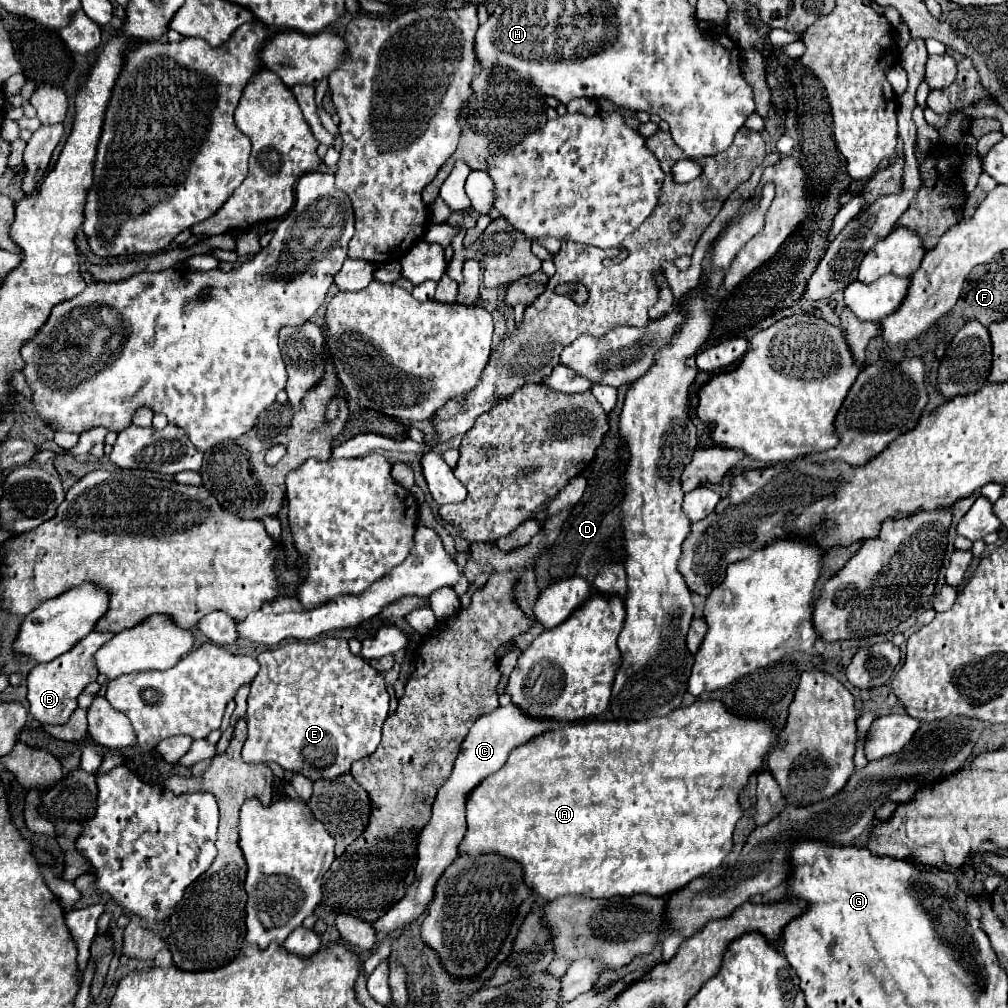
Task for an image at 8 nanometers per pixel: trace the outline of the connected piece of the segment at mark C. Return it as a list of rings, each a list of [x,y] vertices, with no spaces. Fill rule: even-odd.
[[[509,703],[507,707],[499,707],[493,713],[479,717],[473,723],[465,741],[461,743],[461,751],[455,761],[451,777],[437,791],[433,815],[429,819],[429,823],[423,827],[423,831],[419,833],[419,861],[417,861],[417,869],[415,869],[415,879],[407,887],[401,903],[395,903],[381,919],[371,923],[371,927],[375,931],[391,933],[395,929],[407,929],[413,921],[417,921],[427,911],[429,903],[433,901],[433,887],[437,885],[439,877],[447,871],[447,867],[455,861],[457,845],[461,843],[461,839],[465,835],[465,799],[467,799],[469,791],[473,787],[477,787],[477,783],[481,783],[481,779],[499,771],[513,747],[529,741],[531,737],[545,733],[547,729],[553,729],[553,725],[555,725],[555,721],[551,721],[551,719],[537,719],[537,717],[525,715],[515,703]]]

